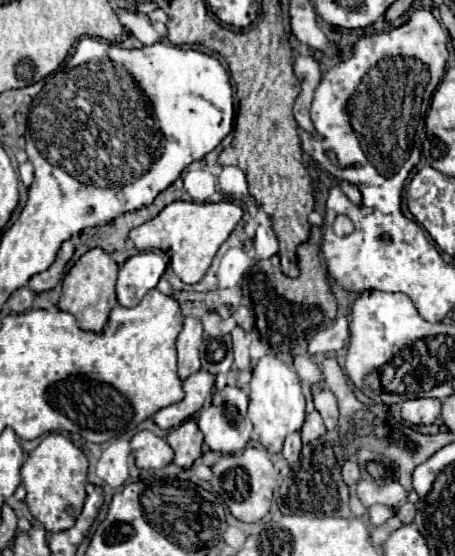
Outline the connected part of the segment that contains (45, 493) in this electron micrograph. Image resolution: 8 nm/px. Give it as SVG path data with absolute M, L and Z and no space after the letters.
M60 433L46 435L42 443L28 455L26 463L22 465L22 483L28 491L26 505L30 513L46 527L46 531L58 533L76 523L86 499L86 471L86 455Z

